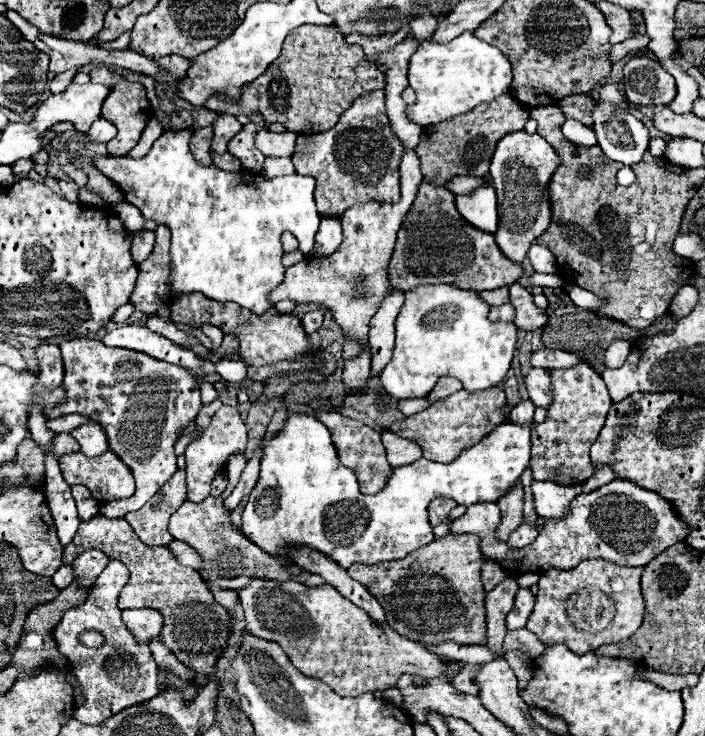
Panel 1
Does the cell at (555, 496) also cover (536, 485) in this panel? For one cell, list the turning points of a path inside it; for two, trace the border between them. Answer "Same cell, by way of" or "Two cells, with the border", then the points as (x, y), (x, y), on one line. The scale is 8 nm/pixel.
Same cell, by way of (546, 491)

